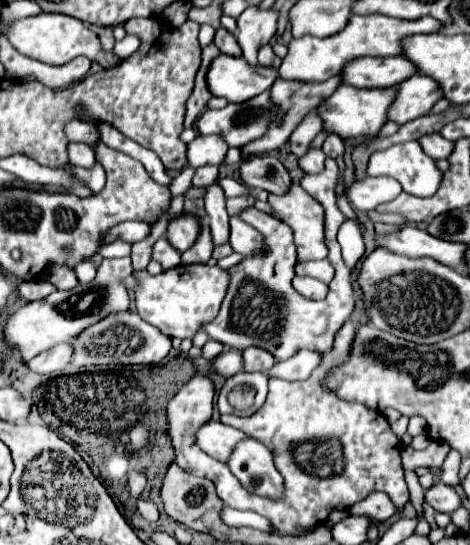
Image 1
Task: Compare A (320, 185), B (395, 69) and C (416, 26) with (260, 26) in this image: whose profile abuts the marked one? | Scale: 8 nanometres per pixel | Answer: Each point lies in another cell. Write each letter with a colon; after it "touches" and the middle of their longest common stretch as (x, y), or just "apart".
A: apart
B: apart
C: apart

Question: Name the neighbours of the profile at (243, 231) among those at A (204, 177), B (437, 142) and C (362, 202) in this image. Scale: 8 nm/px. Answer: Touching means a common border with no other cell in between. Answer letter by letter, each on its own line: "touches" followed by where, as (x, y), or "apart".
A: apart
B: apart
C: apart

